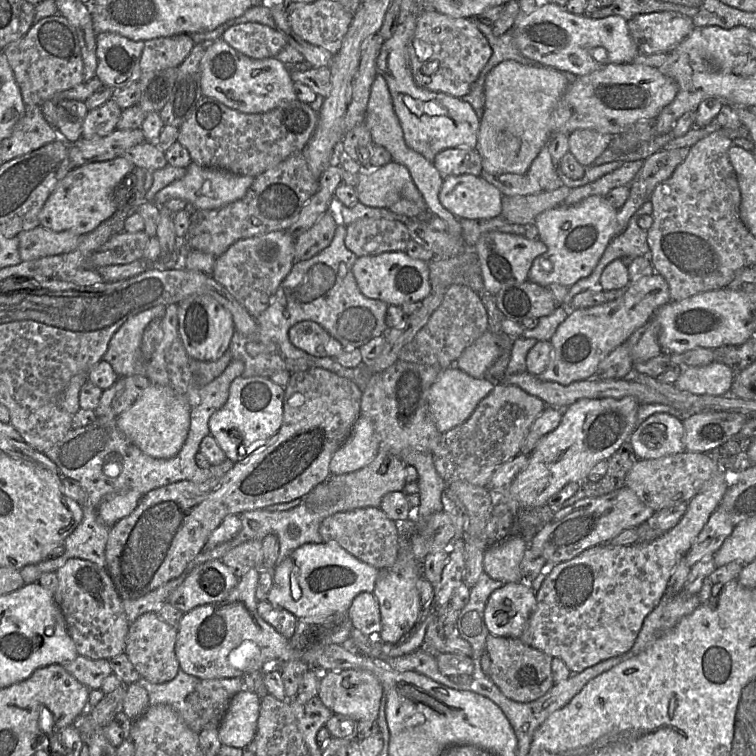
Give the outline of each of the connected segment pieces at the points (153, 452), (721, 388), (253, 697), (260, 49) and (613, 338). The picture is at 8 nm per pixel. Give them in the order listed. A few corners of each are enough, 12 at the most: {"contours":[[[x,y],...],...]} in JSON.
{"contours":[[[150,384],[116,417],[145,454],[170,459],[189,432],[191,407]],[[712,362],[684,368],[674,385],[694,394],[723,396],[733,372]],[[254,691],[232,698],[218,726],[223,745],[254,740],[260,700]],[[231,26],[222,40],[253,59],[275,57],[288,44],[277,28]],[[655,272],[614,301],[572,311],[538,377],[564,386],[598,365],[669,302]]]}

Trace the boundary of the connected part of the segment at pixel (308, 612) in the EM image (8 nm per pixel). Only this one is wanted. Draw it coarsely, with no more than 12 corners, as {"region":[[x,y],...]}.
{"region":[[336,542],[273,570],[268,601],[298,620],[347,612],[380,571]]}

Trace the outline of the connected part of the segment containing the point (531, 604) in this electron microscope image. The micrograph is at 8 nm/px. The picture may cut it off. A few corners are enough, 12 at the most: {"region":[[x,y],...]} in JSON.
{"region":[[528,582],[489,596],[484,622],[493,635],[519,638],[536,606]]}

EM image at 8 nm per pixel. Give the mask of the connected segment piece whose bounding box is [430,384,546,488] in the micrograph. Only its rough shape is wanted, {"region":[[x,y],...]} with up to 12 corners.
{"region":[[497,384],[430,454],[447,486],[488,488],[546,404]]}

